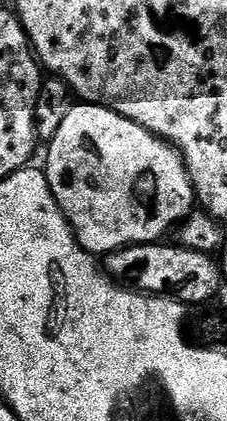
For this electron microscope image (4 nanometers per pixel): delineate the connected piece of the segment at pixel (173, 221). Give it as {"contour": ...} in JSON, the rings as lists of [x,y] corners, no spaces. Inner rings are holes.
{"contour":[[[84,102],[74,103],[71,114],[67,114],[67,119],[59,126],[59,131],[53,140],[48,141],[49,153],[45,156],[43,171],[47,182],[51,186],[51,194],[55,202],[60,206],[61,213],[67,218],[67,222],[73,227],[73,233],[77,235],[77,241],[85,247],[88,252],[94,254],[108,254],[117,252],[120,248],[130,248],[132,244],[155,244],[166,239],[165,236],[174,231],[182,220],[189,217],[190,212],[195,208],[195,197],[193,194],[193,183],[189,177],[189,171],[185,169],[185,160],[180,151],[174,148],[168,140],[161,139],[160,136],[151,134],[143,126],[123,118],[118,112],[112,112],[109,108],[104,108],[98,104],[87,104]]]}

